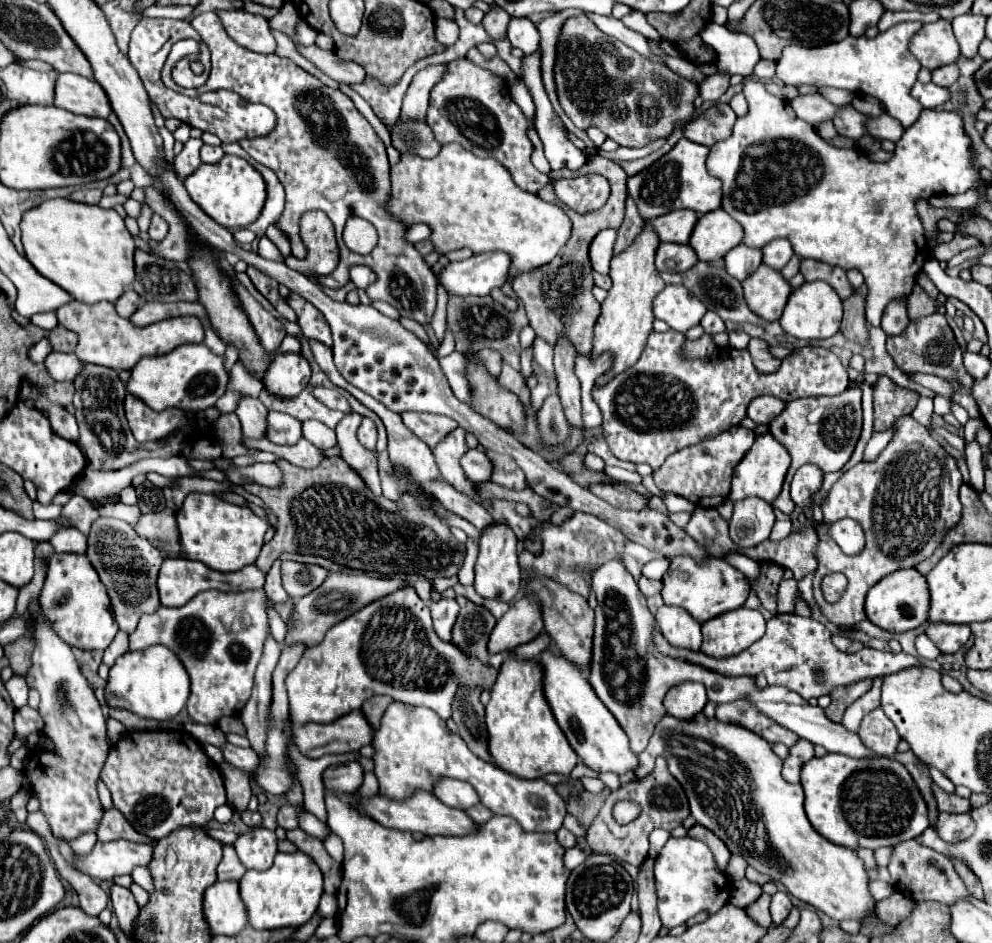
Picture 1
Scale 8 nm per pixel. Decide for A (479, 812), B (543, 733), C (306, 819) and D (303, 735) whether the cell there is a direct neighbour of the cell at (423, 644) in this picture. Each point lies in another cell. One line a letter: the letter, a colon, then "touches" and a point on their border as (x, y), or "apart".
A: apart
B: touches (495, 680)
C: apart
D: touches (326, 723)

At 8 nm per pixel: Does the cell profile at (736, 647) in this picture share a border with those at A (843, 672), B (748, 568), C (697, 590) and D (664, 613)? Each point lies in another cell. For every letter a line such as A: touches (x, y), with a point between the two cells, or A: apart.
A: touches (739, 652)
B: apart
C: touches (722, 613)
D: touches (701, 637)

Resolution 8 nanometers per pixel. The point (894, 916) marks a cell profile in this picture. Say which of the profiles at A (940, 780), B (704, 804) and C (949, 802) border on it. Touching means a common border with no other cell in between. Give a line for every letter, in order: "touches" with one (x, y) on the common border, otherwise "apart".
A: apart
B: touches (877, 911)
C: apart

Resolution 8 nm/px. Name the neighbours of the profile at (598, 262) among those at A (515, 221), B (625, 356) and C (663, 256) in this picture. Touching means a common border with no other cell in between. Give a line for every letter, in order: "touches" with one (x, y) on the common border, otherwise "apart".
A: apart
B: touches (609, 264)
C: apart

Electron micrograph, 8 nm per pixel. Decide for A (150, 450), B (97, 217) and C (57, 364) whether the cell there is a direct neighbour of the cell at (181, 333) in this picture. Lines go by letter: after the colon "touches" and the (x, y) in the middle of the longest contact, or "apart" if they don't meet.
A: touches (101, 365)
B: touches (94, 302)
C: touches (77, 357)

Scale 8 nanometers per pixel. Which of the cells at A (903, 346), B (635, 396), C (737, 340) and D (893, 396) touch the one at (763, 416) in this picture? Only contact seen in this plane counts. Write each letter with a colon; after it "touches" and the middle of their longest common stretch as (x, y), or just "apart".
A: apart
B: touches (763, 395)
C: apart
D: apart

